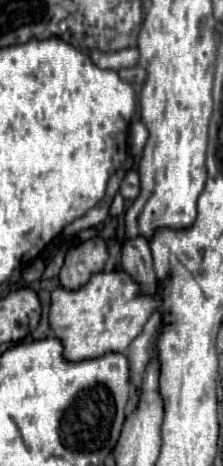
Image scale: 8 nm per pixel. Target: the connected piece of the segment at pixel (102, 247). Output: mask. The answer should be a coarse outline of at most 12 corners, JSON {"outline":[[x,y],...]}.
{"outline":[[93,237],[73,247],[59,273],[65,289],[83,287],[107,261]]}

